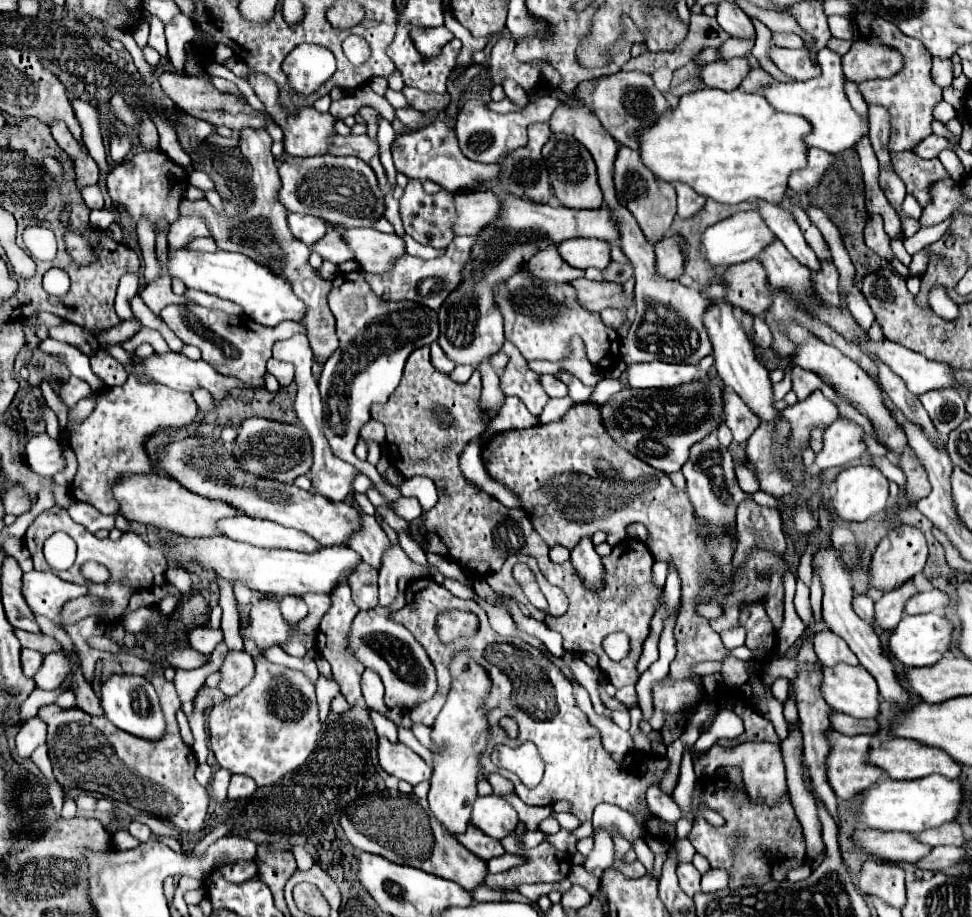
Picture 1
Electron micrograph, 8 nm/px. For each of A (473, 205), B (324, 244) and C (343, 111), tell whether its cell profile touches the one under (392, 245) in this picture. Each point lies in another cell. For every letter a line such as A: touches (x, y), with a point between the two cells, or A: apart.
A: apart
B: touches (343, 241)
C: apart

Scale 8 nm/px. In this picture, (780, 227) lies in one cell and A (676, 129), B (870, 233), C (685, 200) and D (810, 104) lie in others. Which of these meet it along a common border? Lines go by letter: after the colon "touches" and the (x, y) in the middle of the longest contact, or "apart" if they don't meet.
A: touches (768, 201)
B: apart
C: apart
D: apart

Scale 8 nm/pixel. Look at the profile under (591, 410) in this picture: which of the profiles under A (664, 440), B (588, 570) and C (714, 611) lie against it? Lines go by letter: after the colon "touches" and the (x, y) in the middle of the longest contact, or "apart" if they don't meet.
A: touches (625, 448)
B: touches (580, 540)
C: touches (700, 614)

